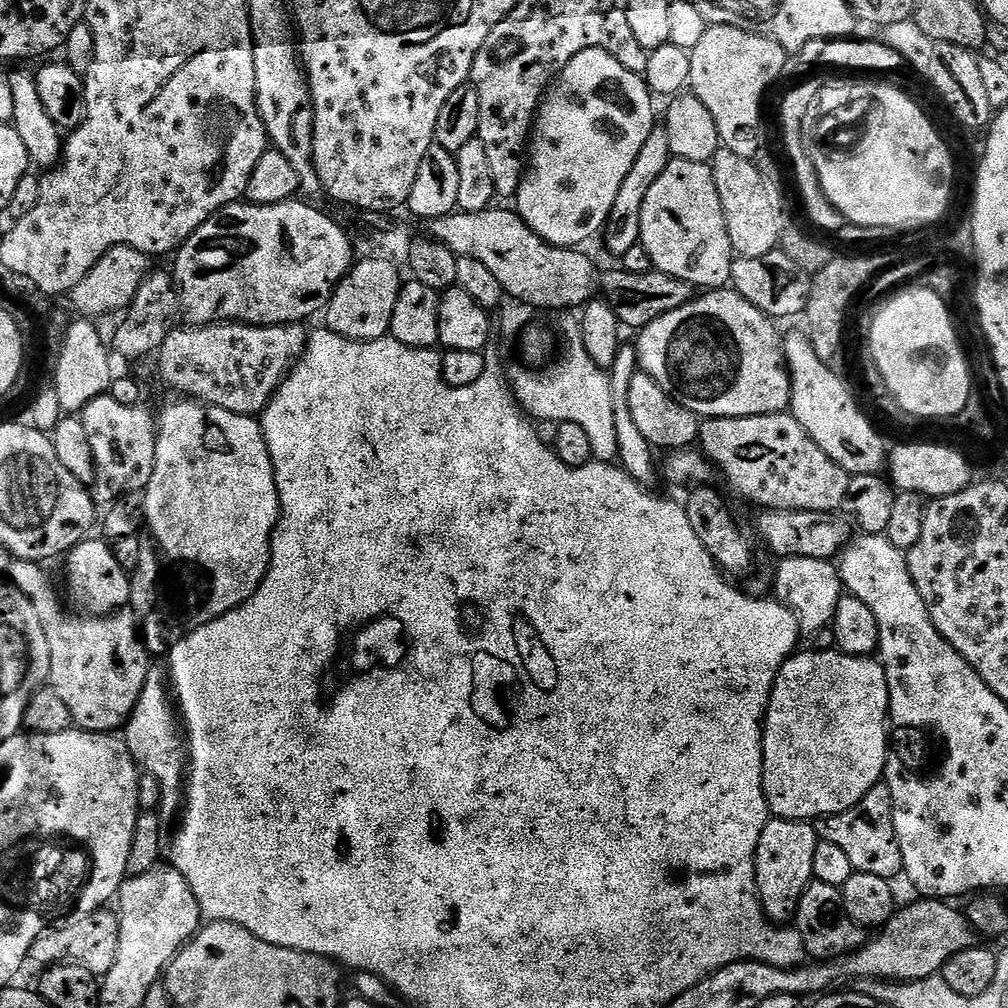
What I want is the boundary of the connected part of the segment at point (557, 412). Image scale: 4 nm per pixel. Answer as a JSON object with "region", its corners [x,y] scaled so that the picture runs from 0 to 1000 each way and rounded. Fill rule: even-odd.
{"region":[[[570,319],[560,323],[562,347],[556,359],[544,367],[531,367],[526,363],[505,368],[505,380],[512,393],[512,399],[529,416],[569,419],[585,434],[588,455],[592,459],[608,459],[612,454],[613,433],[610,426],[607,383],[604,370],[593,363],[581,348],[576,327]]]}

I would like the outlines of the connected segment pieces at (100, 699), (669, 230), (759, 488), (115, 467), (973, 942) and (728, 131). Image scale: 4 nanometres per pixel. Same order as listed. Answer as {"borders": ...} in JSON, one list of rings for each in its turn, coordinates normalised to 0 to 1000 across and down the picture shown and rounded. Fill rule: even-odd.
{"borders":[[[[13,555],[10,575],[22,589],[26,589],[26,593],[30,593],[46,625],[46,637],[50,637],[50,682],[62,691],[62,696],[65,696],[74,721],[85,726],[114,727],[130,712],[145,681],[149,662],[149,648],[143,642],[136,612],[131,609],[72,609],[62,591],[60,596],[44,563],[47,563],[35,556]]],[[[669,157],[661,165],[661,169],[653,173],[653,181],[645,185],[641,200],[637,200],[635,243],[641,248],[641,252],[645,252],[645,260],[650,269],[665,272],[677,280],[685,280],[688,287],[713,288],[723,281],[726,266],[728,270],[728,251],[724,232],[720,228],[716,200],[712,196],[712,185],[708,185],[705,162],[697,163]]],[[[769,409],[763,413],[712,413],[702,415],[694,422],[693,443],[706,457],[709,467],[722,475],[722,480],[738,496],[747,496],[758,506],[768,508],[829,508],[836,505],[839,486],[843,486],[845,473],[782,409]]],[[[110,391],[93,395],[82,407],[85,435],[89,435],[95,459],[93,495],[96,501],[106,502],[129,488],[142,489],[153,470],[157,421],[154,416],[139,417],[139,408],[136,403],[121,403]]],[[[913,891],[910,892],[910,897],[905,897],[902,899],[902,901],[894,900],[892,904],[890,904],[889,908],[885,910],[884,913],[881,914],[880,917],[877,918],[875,924],[872,926],[873,929],[870,931],[870,933],[862,932],[860,936],[858,936],[857,939],[849,941],[848,944],[844,945],[836,953],[837,960],[839,963],[842,964],[842,969],[845,970],[860,970],[862,972],[879,972],[882,974],[904,974],[907,972],[917,972],[920,970],[920,968],[928,968],[930,965],[936,961],[937,957],[940,955],[940,951],[943,950],[943,948],[949,948],[952,944],[955,944],[957,940],[967,940],[970,937],[970,926],[967,925],[966,922],[961,921],[960,919],[960,911],[959,908],[955,904],[952,905],[948,901],[943,901],[943,896],[931,893],[928,891]]],[[[708,24],[696,34],[696,42],[685,49],[685,84],[686,94],[692,96],[696,105],[708,113],[708,121],[712,125],[715,144],[728,153],[736,153],[736,157],[750,159],[758,151],[762,143],[762,135],[758,132],[758,115],[754,106],[758,103],[758,94],[762,86],[778,71],[778,47],[770,40],[765,40],[752,34],[744,34],[735,28],[723,24]]]]}

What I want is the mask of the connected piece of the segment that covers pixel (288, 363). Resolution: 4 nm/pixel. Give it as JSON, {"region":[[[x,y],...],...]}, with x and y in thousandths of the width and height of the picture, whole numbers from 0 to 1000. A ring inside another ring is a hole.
{"region":[[[223,319],[220,321],[204,321],[201,323],[172,324],[171,330],[165,335],[165,339],[159,344],[157,356],[159,356],[159,373],[175,388],[175,391],[186,391],[189,396],[198,398],[199,401],[208,401],[212,405],[228,407],[232,411],[257,414],[270,397],[270,392],[276,388],[278,381],[294,362],[295,357],[302,351],[302,344],[306,341],[307,326],[302,326],[301,320],[297,321],[239,321],[237,319]]]}

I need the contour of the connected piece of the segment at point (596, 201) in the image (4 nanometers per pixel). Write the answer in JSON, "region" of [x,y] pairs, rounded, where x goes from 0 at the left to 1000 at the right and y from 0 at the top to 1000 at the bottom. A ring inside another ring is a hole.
{"region":[[[586,48],[577,50],[577,54],[573,54],[573,58],[565,58],[565,65],[562,65],[562,69],[556,71],[545,86],[540,98],[536,100],[536,109],[532,112],[532,122],[526,136],[526,162],[523,164],[520,180],[516,183],[510,195],[511,209],[522,219],[527,230],[534,232],[543,242],[553,246],[571,246],[579,244],[579,241],[591,229],[592,233],[602,223],[603,213],[607,211],[607,205],[613,196],[613,188],[617,188],[617,181],[621,181],[621,173],[625,173],[625,169],[633,157],[633,152],[636,151],[637,145],[641,145],[641,137],[645,137],[648,127],[652,126],[653,115],[651,119],[651,111],[647,108],[647,98],[649,95],[640,76],[617,65],[617,62],[613,62],[613,58],[601,54],[601,50]]]}

